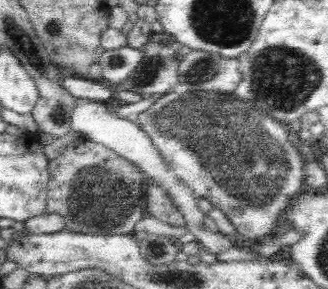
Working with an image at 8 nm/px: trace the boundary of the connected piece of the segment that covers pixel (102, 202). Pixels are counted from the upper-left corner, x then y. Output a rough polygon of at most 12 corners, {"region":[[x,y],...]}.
{"region":[[79,137],[49,160],[45,212],[66,231],[130,235],[143,172]]}

